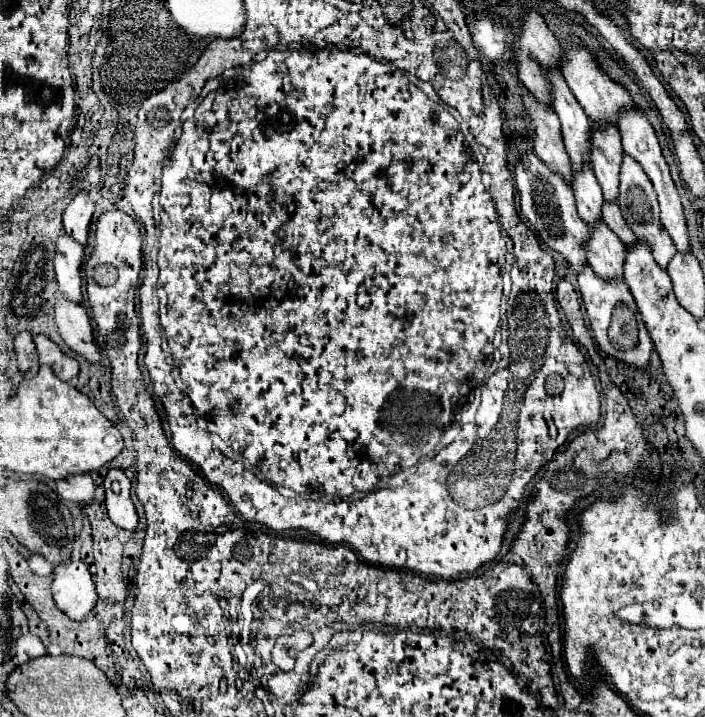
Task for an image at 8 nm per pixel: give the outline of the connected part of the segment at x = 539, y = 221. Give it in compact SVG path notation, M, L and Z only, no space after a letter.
M527 151L519 155L519 159L513 165L517 189L521 195L521 213L527 219L527 223L539 233L541 241L553 249L559 251L571 265L573 273L577 273L585 265L585 251L577 247L581 239L585 239L585 231L589 229L585 221L577 215L575 203L573 203L573 191L569 191L569 185L557 171L553 171L545 161L541 161L533 151Z

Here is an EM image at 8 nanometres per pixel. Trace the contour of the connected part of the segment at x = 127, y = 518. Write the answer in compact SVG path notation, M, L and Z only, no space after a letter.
M109 469L105 477L105 503L111 521L121 527L135 531L137 527L137 511L131 501L131 479L125 475L123 469Z

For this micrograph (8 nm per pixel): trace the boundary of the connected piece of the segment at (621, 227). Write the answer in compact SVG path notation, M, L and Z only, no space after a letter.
M603 201L601 213L603 213L605 223L619 235L619 239L621 239L623 243L633 243L635 235L633 235L633 231L629 229L629 225L625 223L625 219L623 219L623 215L621 215L621 211L619 211L619 205L617 205L615 201Z

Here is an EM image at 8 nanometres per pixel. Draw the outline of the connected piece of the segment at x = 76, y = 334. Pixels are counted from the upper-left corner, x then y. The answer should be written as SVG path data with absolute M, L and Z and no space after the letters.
M59 293L57 303L55 303L55 323L59 327L63 341L75 353L83 355L91 363L101 361L99 351L93 343L93 329L91 329L89 317L79 303L75 303L75 301L71 301Z

